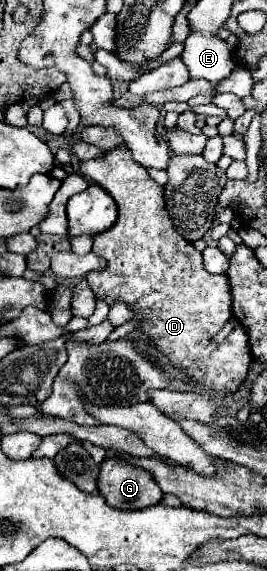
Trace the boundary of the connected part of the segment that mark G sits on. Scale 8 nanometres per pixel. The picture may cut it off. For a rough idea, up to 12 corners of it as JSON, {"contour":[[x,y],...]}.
{"contour":[[119,455],[101,463],[99,493],[115,509],[163,499],[153,475]]}

